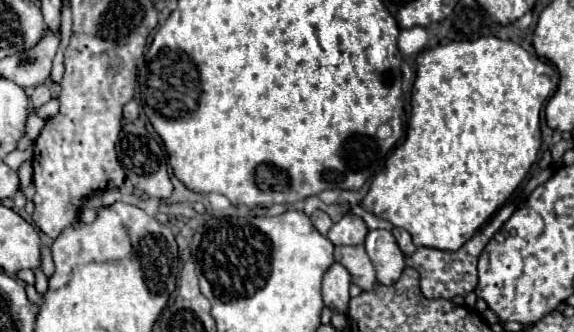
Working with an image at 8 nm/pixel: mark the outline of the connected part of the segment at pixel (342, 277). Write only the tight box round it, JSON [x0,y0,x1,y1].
[322,263,350,315]

